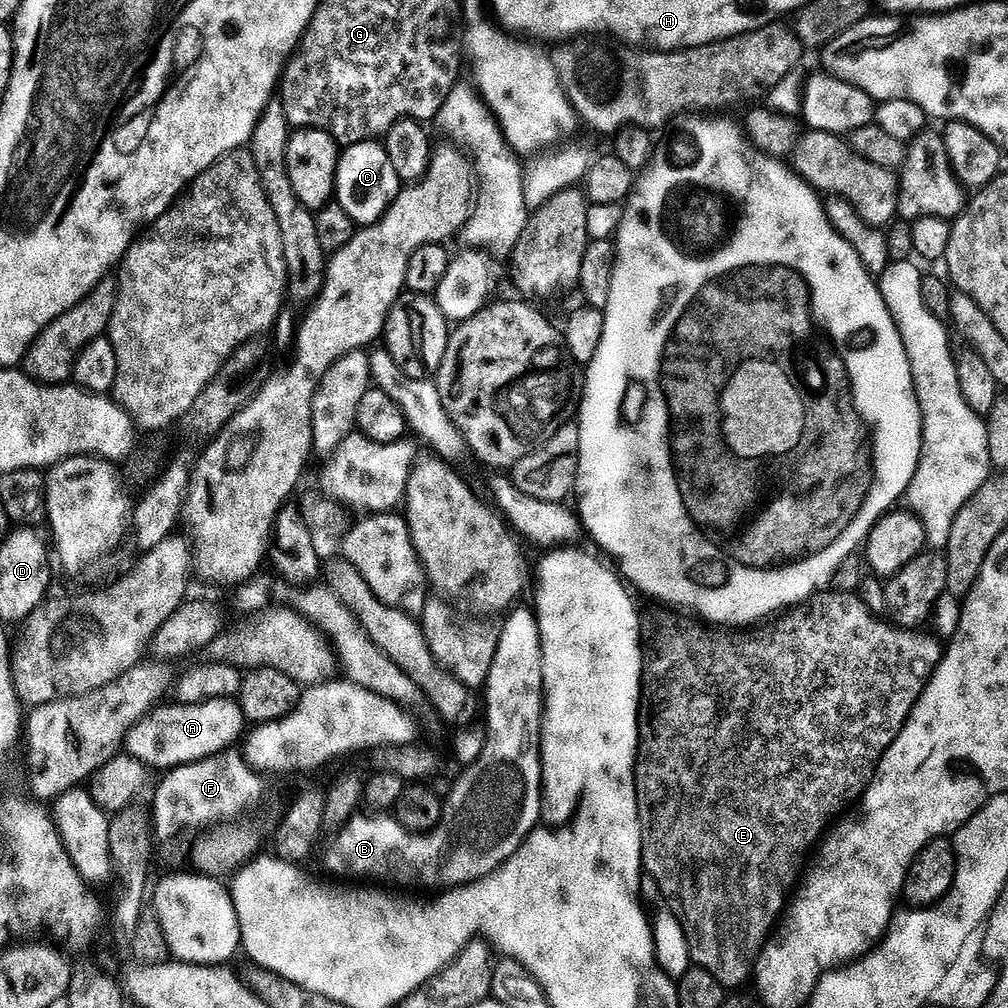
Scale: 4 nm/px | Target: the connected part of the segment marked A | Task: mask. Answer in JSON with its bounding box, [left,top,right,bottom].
[126,700,246,770]

